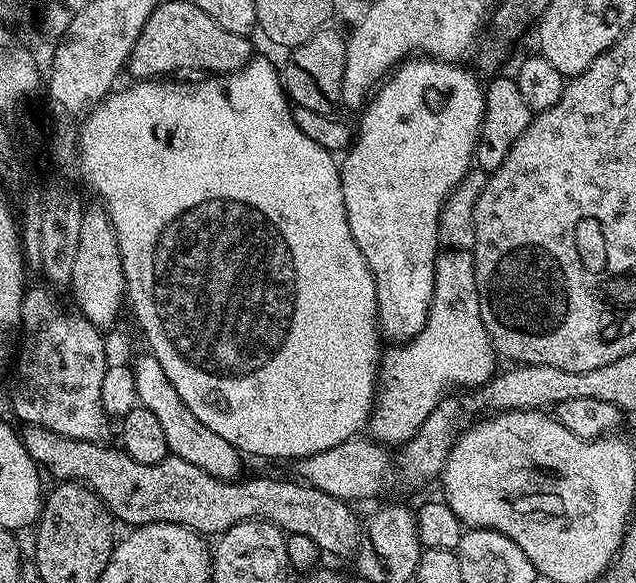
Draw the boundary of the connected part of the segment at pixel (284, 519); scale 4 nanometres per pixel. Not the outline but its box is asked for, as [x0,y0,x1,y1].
[21,424,361,558]

